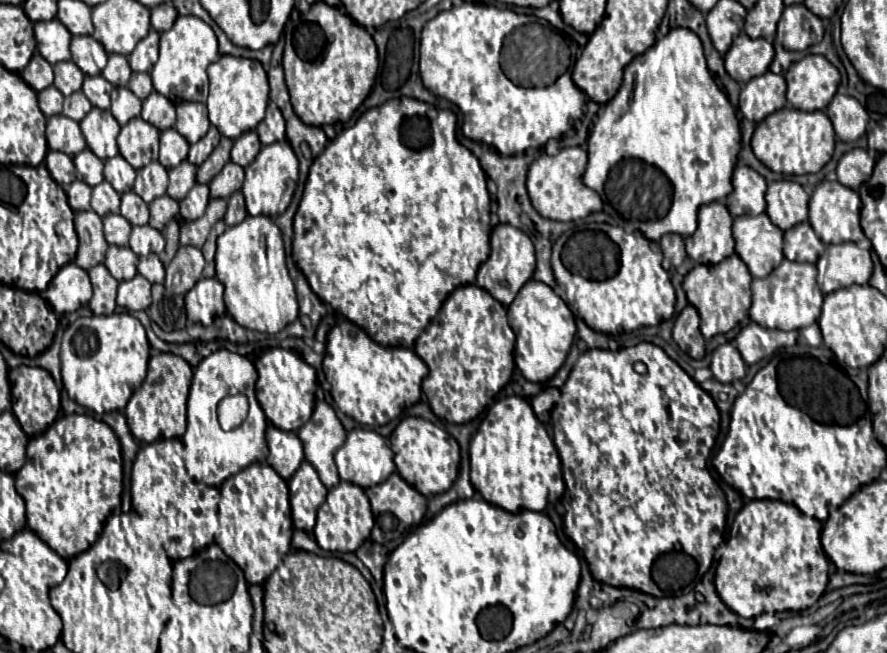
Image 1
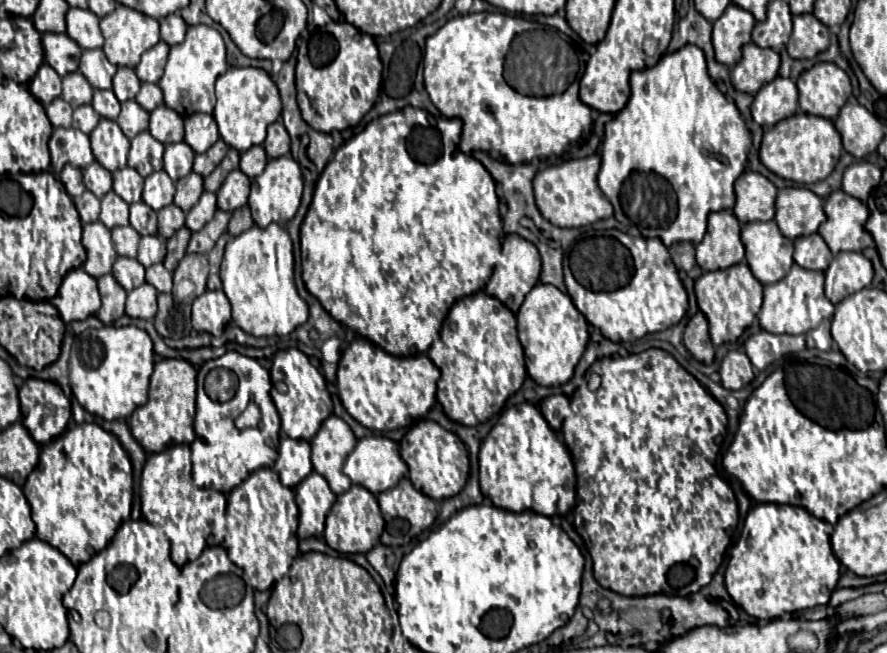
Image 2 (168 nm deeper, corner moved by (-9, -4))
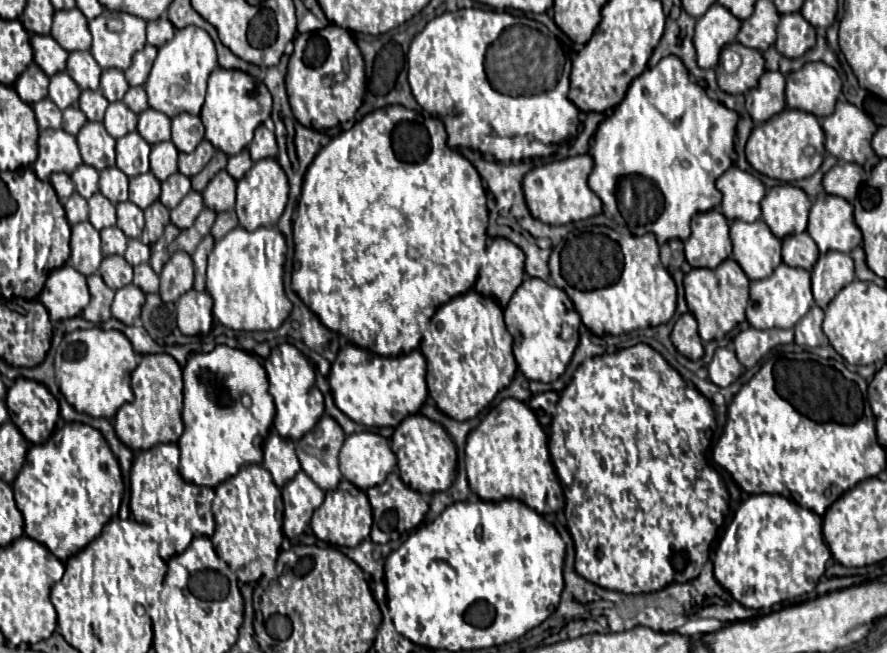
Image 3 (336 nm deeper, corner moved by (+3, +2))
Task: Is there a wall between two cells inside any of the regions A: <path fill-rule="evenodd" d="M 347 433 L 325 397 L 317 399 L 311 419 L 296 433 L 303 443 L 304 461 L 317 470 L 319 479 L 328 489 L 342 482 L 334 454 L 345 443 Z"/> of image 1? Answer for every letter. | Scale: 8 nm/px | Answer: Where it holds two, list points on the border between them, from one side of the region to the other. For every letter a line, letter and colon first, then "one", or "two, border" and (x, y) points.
A: one

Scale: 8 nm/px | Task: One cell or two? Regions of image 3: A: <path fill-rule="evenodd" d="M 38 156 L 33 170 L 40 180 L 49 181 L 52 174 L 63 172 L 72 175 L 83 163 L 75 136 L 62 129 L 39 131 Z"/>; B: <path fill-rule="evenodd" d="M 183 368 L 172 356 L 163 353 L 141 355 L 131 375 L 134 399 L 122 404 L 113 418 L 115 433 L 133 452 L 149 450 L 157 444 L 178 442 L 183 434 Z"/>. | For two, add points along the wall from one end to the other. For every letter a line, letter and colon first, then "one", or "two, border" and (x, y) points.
A: one
B: one

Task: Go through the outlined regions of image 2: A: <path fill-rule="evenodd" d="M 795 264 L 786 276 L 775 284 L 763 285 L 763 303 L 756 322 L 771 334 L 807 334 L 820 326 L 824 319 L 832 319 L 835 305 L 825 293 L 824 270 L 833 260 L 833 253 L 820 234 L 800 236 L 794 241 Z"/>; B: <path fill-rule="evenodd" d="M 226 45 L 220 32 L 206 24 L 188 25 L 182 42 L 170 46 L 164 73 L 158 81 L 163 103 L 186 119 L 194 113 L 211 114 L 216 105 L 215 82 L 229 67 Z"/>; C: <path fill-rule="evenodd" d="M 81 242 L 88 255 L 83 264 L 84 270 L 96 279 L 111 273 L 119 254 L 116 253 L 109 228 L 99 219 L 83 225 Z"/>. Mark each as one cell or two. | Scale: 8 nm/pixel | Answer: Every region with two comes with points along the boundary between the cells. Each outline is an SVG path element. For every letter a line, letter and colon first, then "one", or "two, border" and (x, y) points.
A: two, border (795, 263), (808, 269), (823, 271)
B: one
C: one

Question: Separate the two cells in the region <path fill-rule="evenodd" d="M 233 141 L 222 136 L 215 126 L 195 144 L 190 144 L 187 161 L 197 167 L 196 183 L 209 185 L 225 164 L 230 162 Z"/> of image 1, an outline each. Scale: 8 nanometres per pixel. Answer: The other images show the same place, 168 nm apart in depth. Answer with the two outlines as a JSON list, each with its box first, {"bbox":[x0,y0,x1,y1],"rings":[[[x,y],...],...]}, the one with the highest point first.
[{"bbox":[187,126,222,167],"rings":[[[210,126],[209,131],[195,144],[190,144],[187,161],[195,167],[201,166],[207,159],[213,149],[219,145],[222,135],[215,126]]]},{"bbox":[196,136,233,185],"rings":[[[226,136],[221,137],[219,145],[213,149],[213,152],[205,159],[205,162],[197,167],[196,183],[209,185],[211,179],[221,172],[225,164],[230,162],[233,141]]]}]

